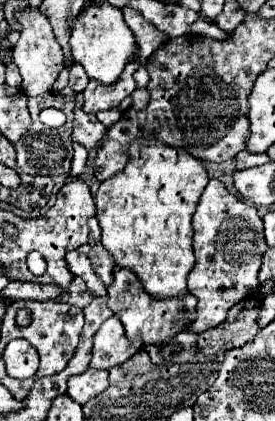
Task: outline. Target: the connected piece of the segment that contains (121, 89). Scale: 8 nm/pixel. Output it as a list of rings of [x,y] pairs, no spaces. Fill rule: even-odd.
[[[136,48],[134,50],[134,64],[130,62],[124,68],[120,80],[116,80],[114,84],[104,86],[104,84],[98,84],[94,80],[88,82],[88,86],[84,90],[84,108],[86,108],[88,114],[96,114],[100,110],[116,108],[122,102],[122,98],[126,98],[126,96],[130,96],[134,92],[136,80],[134,80],[132,74],[138,70],[138,58],[140,58],[140,52]]]

